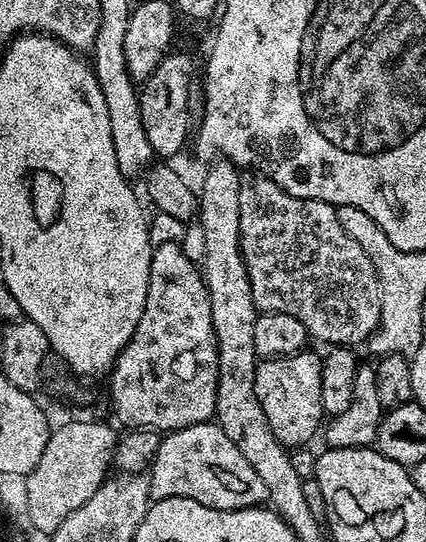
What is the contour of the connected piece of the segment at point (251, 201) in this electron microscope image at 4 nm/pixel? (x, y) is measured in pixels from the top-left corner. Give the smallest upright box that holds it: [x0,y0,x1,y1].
[238,177,380,345]

